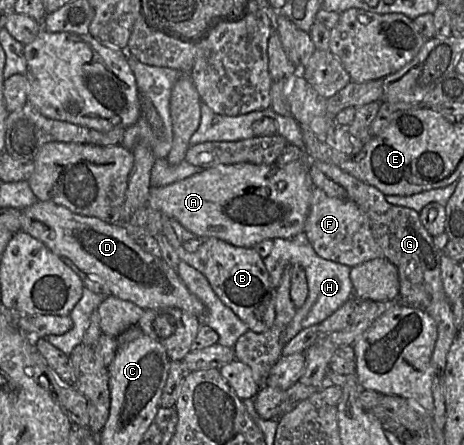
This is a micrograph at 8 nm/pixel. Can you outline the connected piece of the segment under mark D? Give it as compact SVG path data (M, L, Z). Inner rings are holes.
M37 201L21 210L21 231L40 240L55 255L70 259L87 277L101 280L109 289L110 295L130 301L142 309L175 307L196 317L203 318L204 304L191 293L177 272L161 257L145 252L119 224L109 224L97 217L75 214L66 207L49 201Z

